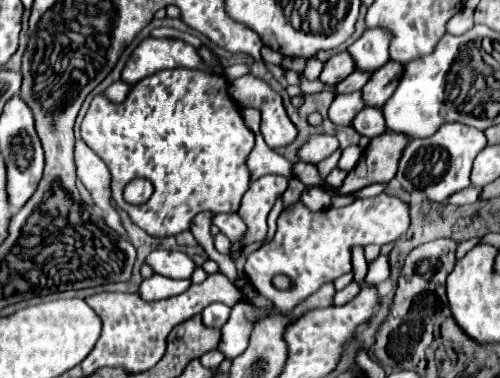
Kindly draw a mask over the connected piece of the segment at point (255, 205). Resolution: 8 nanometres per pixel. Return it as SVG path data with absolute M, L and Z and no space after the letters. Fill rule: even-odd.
M264 175L250 183L250 189L244 193L238 215L246 223L246 233L242 245L260 243L266 237L268 225L266 217L274 207L276 199L288 189L288 179L284 175Z

